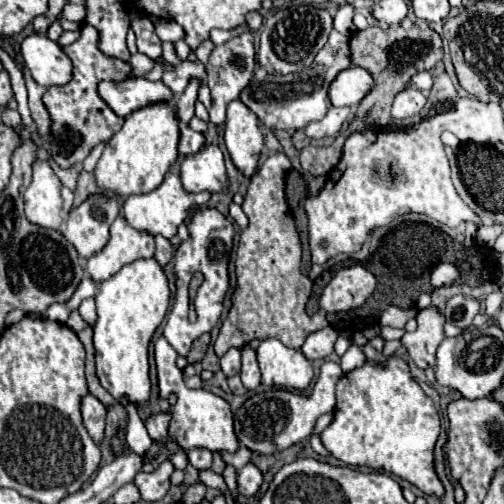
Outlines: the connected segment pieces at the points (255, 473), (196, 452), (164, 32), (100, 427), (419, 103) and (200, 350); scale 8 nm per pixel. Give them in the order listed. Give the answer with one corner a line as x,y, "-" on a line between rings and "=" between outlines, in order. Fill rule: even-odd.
252,462
238,472
238,492
242,496
254,496
260,490
262,482
264,482
262,472
=
190,448
190,450
184,450
184,452
186,452
186,456
188,456
188,460
194,468
198,468
198,470
210,468
212,452
208,452
206,448
=
160,20
154,24
154,30
162,42
174,42
174,40
184,38
182,26
178,26
174,20
=
86,394
82,398
82,418
84,418
84,426
88,430
88,434
92,436
92,440
96,444
100,444
102,436
104,436
104,418
106,418
106,408
104,404
92,396
=
406,88
402,90
392,104
392,116
394,118
410,118
420,114
420,110
426,104
426,96
418,88
=
202,334
200,338
196,338
196,340
194,340
192,350
190,350
190,354
188,354
190,364
194,364
194,362
198,362
198,360
202,360
202,358
204,358
208,344
210,344
210,334

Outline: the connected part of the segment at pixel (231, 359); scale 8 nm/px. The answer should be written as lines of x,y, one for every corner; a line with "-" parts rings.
232,348
228,350
222,360
220,360
220,366
222,366
222,372
226,374
226,378
232,378
240,372
240,350

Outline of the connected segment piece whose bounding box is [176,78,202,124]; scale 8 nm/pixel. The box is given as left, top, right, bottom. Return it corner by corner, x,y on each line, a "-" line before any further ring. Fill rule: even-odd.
192,78
190,84
186,86
186,90
184,90
180,102
176,102
178,118
180,118
182,124
188,124
190,118
194,116
194,102
196,102
196,98
198,98
196,94
198,94
200,86
202,86
202,80
200,80
200,78

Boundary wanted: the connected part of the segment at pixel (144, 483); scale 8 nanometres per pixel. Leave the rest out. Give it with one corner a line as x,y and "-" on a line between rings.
164,460
154,472
138,472
134,484
138,486
144,500
160,500
170,488
170,474
174,466
170,460

